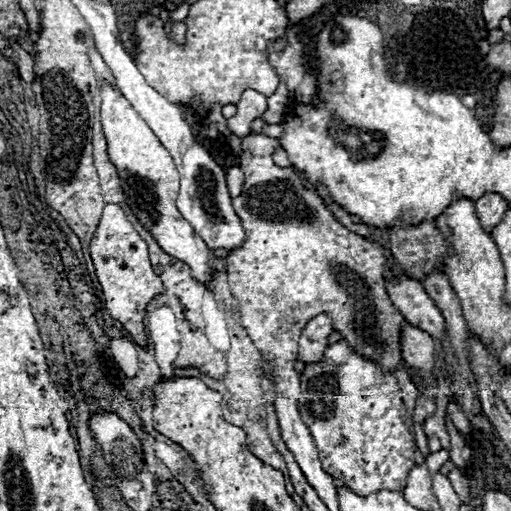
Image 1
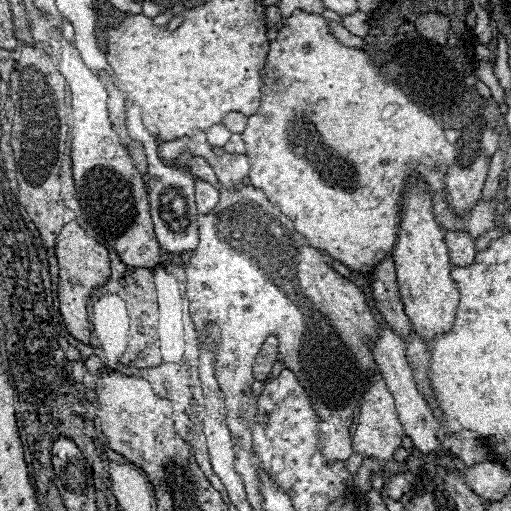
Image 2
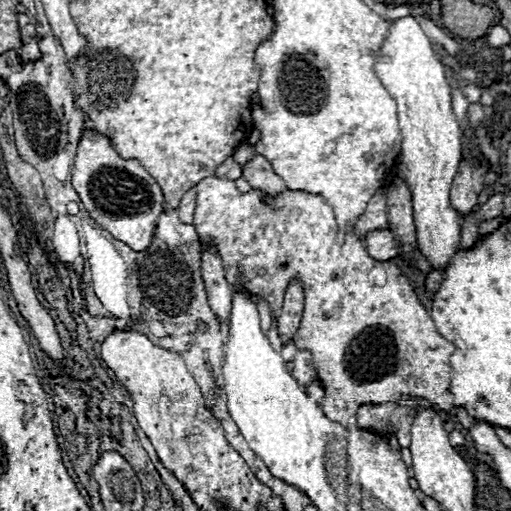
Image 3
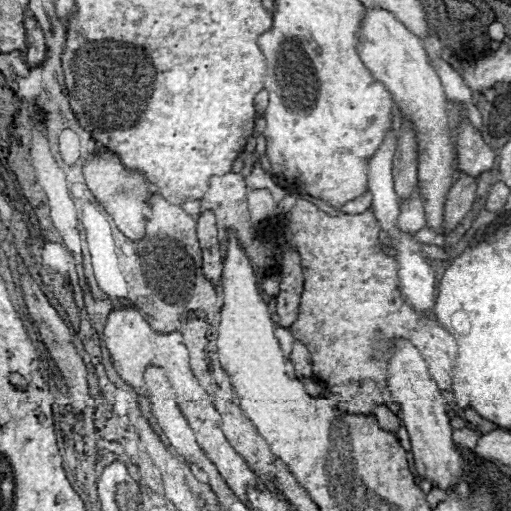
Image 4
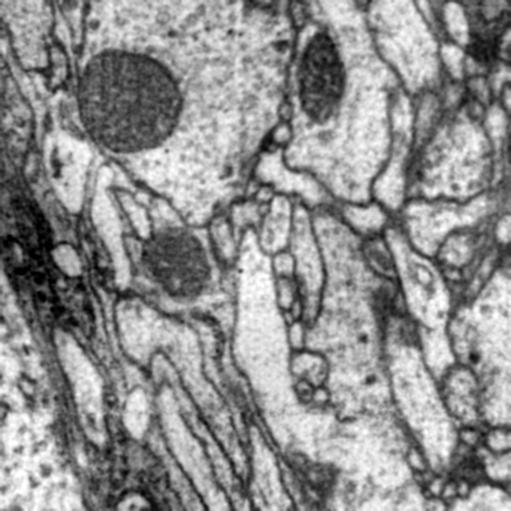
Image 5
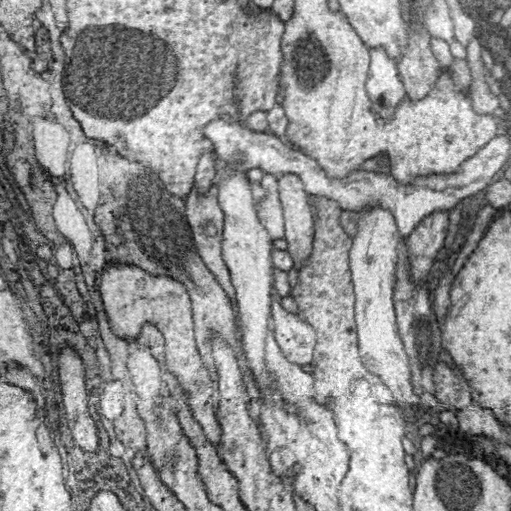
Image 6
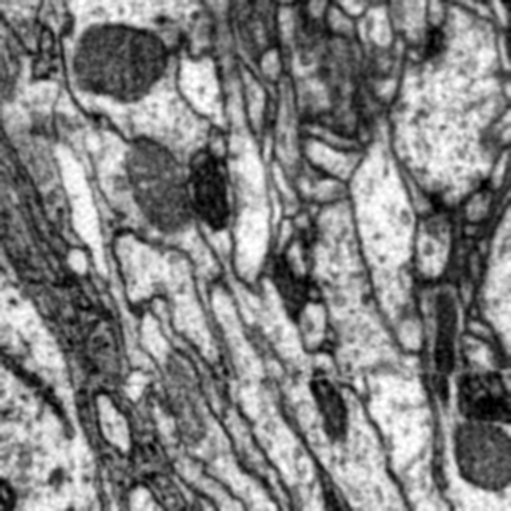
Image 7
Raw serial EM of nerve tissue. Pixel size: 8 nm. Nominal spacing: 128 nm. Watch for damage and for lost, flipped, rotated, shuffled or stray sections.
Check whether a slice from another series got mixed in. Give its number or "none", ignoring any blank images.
none

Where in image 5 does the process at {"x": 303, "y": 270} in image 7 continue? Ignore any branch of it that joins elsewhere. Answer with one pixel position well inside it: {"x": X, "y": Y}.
{"x": 286, "y": 296}

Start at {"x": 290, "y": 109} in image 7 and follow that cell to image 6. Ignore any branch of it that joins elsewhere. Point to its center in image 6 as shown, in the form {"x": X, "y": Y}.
{"x": 300, "y": 225}

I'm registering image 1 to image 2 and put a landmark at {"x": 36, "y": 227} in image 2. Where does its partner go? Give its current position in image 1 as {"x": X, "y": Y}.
{"x": 73, "y": 227}

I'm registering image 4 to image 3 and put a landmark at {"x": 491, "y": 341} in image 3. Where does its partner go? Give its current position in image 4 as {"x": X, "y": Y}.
{"x": 493, "y": 335}

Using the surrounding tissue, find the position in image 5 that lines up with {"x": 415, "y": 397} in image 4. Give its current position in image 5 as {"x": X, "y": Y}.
{"x": 426, "y": 417}

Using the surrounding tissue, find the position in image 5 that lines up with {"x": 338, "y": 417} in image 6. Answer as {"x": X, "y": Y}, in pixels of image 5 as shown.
{"x": 346, "y": 436}

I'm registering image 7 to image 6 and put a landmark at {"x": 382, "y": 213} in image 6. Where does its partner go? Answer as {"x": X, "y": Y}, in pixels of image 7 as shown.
{"x": 387, "y": 190}

